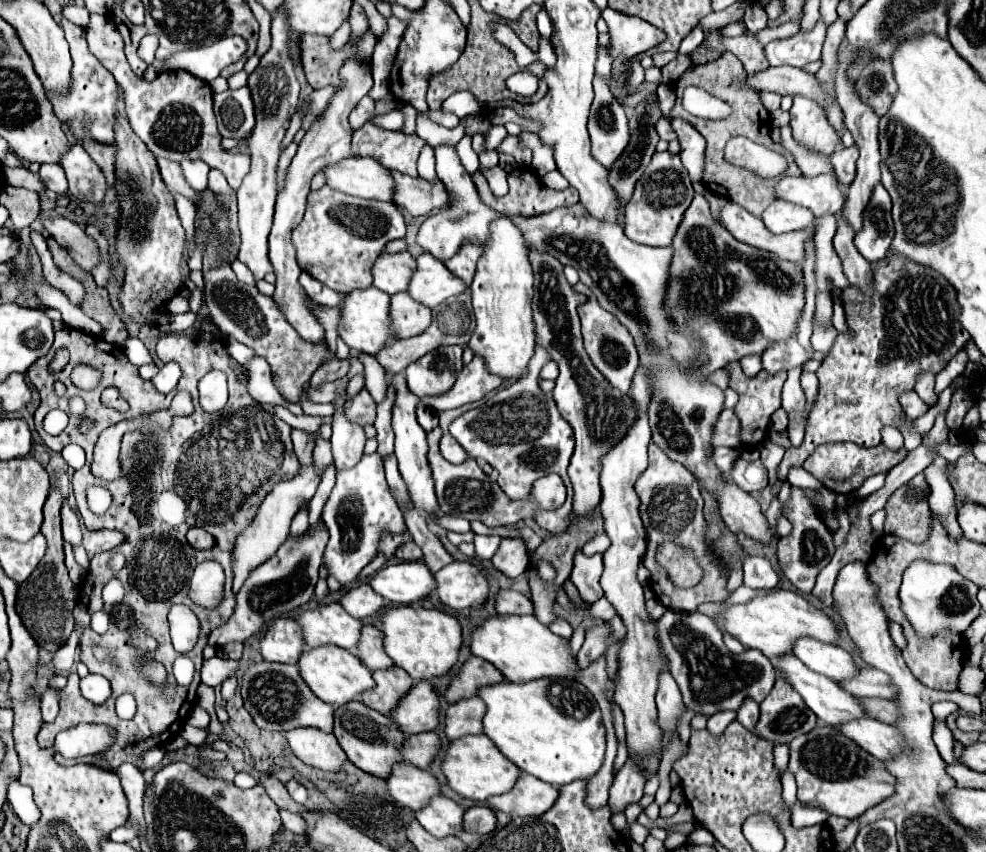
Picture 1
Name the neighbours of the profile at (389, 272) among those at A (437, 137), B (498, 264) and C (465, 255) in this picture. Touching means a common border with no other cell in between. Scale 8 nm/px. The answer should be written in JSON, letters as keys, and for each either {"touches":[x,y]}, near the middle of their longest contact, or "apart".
{"A":"apart","B":"apart","C":"apart"}

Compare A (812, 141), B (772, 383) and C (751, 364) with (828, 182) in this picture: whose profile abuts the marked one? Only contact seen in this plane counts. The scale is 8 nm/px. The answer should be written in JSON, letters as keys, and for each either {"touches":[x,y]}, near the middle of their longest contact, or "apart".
{"A":"apart","B":"apart","C":"apart"}

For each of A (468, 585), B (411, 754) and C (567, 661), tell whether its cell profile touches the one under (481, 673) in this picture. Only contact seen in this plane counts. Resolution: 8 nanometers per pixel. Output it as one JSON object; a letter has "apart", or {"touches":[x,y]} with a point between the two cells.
{"A":"apart","B":"apart","C":{"touches":[491,663]}}

